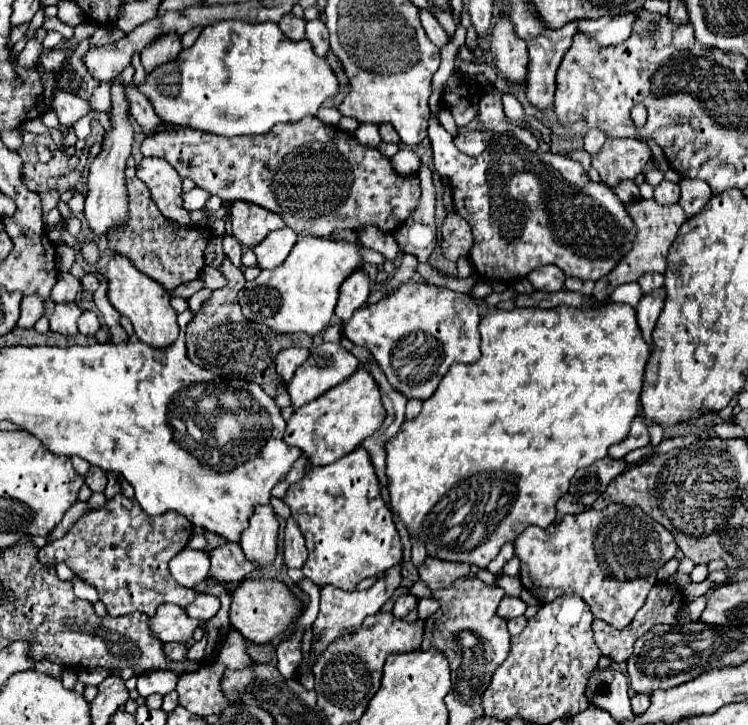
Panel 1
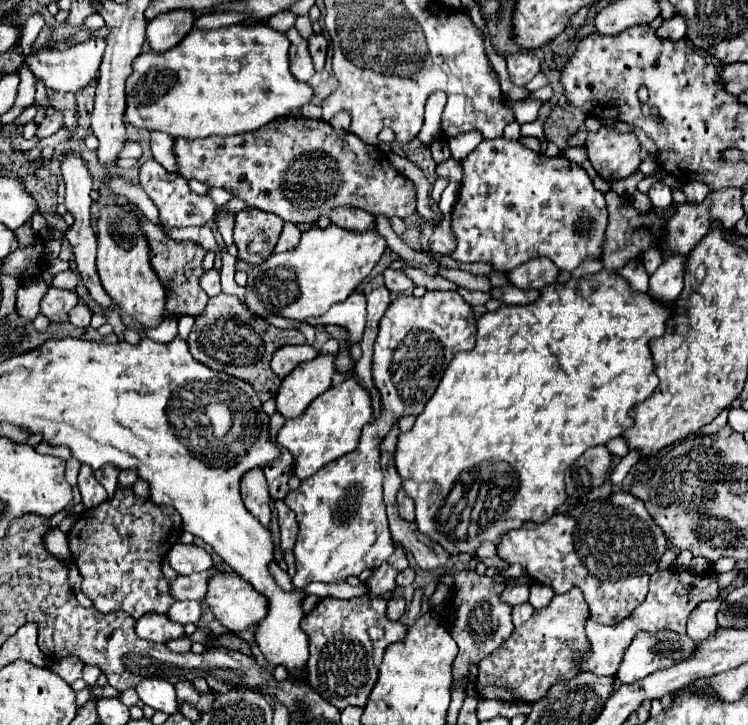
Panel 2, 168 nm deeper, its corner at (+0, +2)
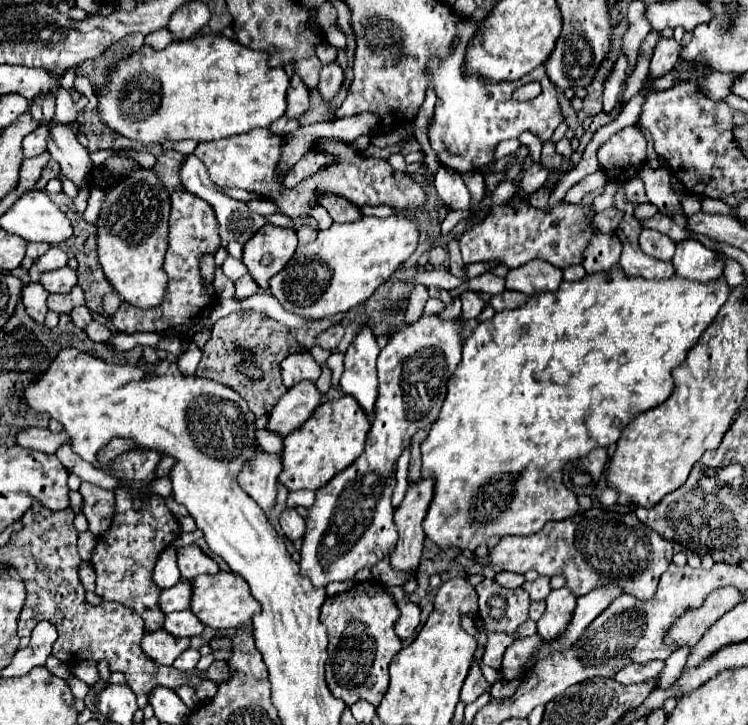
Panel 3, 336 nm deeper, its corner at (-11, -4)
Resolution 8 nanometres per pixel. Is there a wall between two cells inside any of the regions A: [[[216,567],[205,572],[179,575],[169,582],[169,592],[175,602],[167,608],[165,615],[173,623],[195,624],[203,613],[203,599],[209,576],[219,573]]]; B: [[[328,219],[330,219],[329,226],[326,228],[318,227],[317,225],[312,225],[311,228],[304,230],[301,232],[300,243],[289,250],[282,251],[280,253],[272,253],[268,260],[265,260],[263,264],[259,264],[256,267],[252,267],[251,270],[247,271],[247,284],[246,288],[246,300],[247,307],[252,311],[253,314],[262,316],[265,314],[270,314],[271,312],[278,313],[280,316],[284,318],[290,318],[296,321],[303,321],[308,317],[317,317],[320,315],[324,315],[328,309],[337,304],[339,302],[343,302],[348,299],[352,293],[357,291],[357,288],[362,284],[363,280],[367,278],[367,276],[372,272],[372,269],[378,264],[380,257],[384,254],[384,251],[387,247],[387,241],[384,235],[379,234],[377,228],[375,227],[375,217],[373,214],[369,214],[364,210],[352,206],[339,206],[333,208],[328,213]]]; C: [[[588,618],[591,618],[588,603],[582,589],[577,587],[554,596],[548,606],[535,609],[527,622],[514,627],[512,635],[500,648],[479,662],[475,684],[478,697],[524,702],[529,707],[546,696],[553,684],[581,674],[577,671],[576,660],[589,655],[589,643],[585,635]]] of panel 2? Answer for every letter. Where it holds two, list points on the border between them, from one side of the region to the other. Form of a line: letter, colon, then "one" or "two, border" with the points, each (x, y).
A: two, border (175, 601), (193, 599), (202, 601)
B: two, border (331, 223), (355, 230), (374, 227)
C: one

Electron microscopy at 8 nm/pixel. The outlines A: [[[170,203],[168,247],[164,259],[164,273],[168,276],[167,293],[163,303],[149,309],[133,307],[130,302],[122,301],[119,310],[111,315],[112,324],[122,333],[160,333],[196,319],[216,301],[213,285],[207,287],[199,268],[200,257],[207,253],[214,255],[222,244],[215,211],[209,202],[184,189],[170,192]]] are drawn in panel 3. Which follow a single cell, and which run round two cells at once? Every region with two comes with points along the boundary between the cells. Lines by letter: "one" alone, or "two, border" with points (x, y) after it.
A: one

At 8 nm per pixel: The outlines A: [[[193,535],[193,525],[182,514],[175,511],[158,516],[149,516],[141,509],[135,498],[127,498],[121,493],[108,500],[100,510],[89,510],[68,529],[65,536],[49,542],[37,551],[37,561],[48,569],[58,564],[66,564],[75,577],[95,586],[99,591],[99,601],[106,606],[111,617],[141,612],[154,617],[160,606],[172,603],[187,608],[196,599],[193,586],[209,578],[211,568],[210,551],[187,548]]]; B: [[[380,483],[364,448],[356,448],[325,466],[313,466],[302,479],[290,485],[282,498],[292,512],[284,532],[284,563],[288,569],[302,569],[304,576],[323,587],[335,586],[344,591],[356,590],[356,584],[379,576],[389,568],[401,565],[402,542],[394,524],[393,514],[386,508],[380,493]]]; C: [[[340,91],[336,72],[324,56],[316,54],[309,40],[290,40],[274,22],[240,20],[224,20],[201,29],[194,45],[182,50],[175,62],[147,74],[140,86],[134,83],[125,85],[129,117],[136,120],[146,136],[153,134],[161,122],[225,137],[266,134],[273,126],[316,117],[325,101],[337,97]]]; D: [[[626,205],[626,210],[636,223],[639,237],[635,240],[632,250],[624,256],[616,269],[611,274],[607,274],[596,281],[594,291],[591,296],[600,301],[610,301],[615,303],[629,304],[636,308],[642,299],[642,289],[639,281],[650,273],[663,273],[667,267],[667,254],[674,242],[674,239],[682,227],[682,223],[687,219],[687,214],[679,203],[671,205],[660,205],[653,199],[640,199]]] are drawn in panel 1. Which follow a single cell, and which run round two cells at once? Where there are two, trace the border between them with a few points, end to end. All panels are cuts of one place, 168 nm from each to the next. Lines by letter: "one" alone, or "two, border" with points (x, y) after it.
A: two, border (186, 547), (168, 563), (168, 570), (180, 584), (192, 588)
B: two, border (291, 516), (297, 524), (307, 548), (307, 557), (302, 568)
C: two, border (138, 86), (137, 88), (147, 97), (153, 110), (162, 121)
D: two, border (638, 283), (633, 281), (619, 285), (610, 294), (609, 300)

